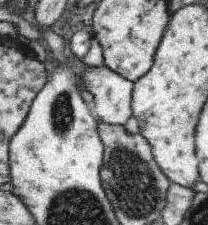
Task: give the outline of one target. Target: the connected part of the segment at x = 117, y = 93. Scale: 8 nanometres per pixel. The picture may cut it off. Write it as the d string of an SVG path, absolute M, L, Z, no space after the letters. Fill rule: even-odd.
M86 66L78 78L92 96L96 118L111 125L123 126L131 116L133 83L104 66Z

